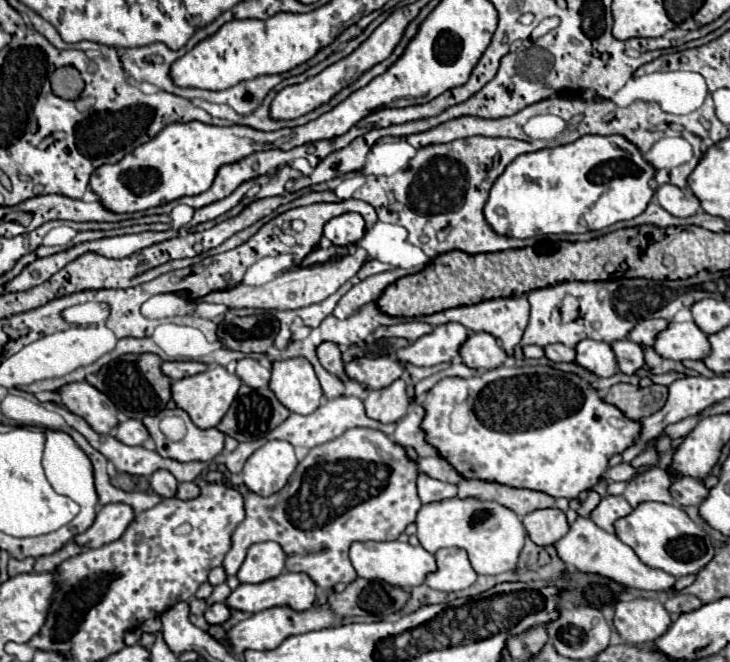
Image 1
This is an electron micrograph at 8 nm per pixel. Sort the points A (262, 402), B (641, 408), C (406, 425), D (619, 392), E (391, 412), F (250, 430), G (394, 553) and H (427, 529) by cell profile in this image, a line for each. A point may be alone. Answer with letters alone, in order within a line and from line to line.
A F
B D
C
E
G
H

